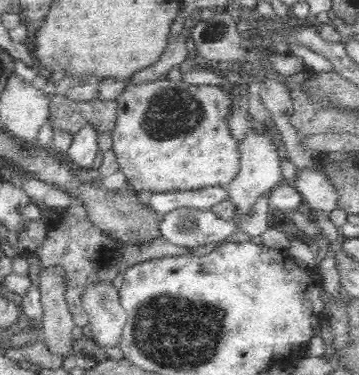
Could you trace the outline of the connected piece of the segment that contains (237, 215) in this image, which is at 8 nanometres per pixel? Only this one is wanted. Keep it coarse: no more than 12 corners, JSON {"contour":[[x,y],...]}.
{"contour":[[257,124],[226,186],[232,223],[253,217],[284,179],[274,138]]}

